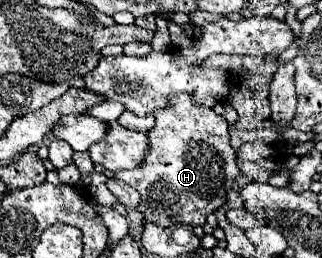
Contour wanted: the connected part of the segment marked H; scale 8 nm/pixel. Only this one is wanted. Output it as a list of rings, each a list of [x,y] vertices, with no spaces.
[[[169,95],[167,105],[153,111],[155,127],[147,133],[151,141],[147,161],[133,171],[115,173],[115,179],[125,181],[141,193],[139,213],[145,215],[145,223],[157,223],[161,227],[171,227],[175,223],[189,223],[193,227],[205,225],[207,213],[213,213],[225,205],[227,191],[233,187],[233,181],[239,175],[235,151],[229,145],[227,121],[211,107],[199,107],[199,103],[193,101],[195,99],[191,99],[191,95]]]

